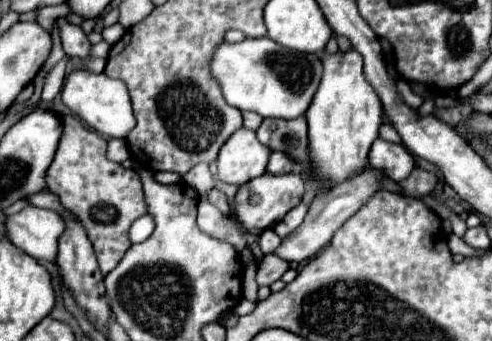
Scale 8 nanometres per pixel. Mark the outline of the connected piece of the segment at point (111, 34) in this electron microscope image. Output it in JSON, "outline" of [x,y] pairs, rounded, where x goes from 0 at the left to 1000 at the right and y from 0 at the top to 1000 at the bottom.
{"outline":[[[234,67],[234,73],[209,85],[209,114],[213,114],[222,132],[234,132],[234,126],[250,109],[250,97],[254,97],[254,85],[250,85],[242,67]]]}

